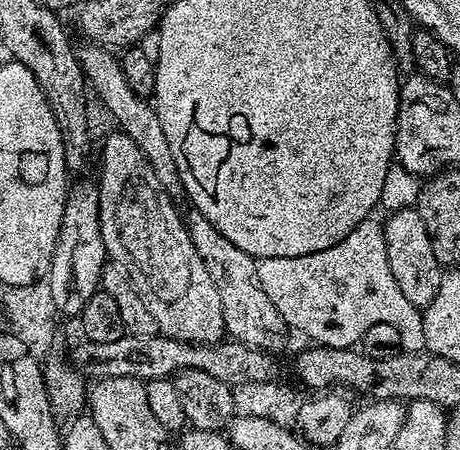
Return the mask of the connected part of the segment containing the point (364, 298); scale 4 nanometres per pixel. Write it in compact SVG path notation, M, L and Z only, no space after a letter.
M378 218L363 219L337 245L321 249L321 253L258 260L257 281L288 328L308 335L312 344L354 348L373 326L391 325L399 331L399 347L404 352L419 353L426 348L423 311L409 305L393 281Z

